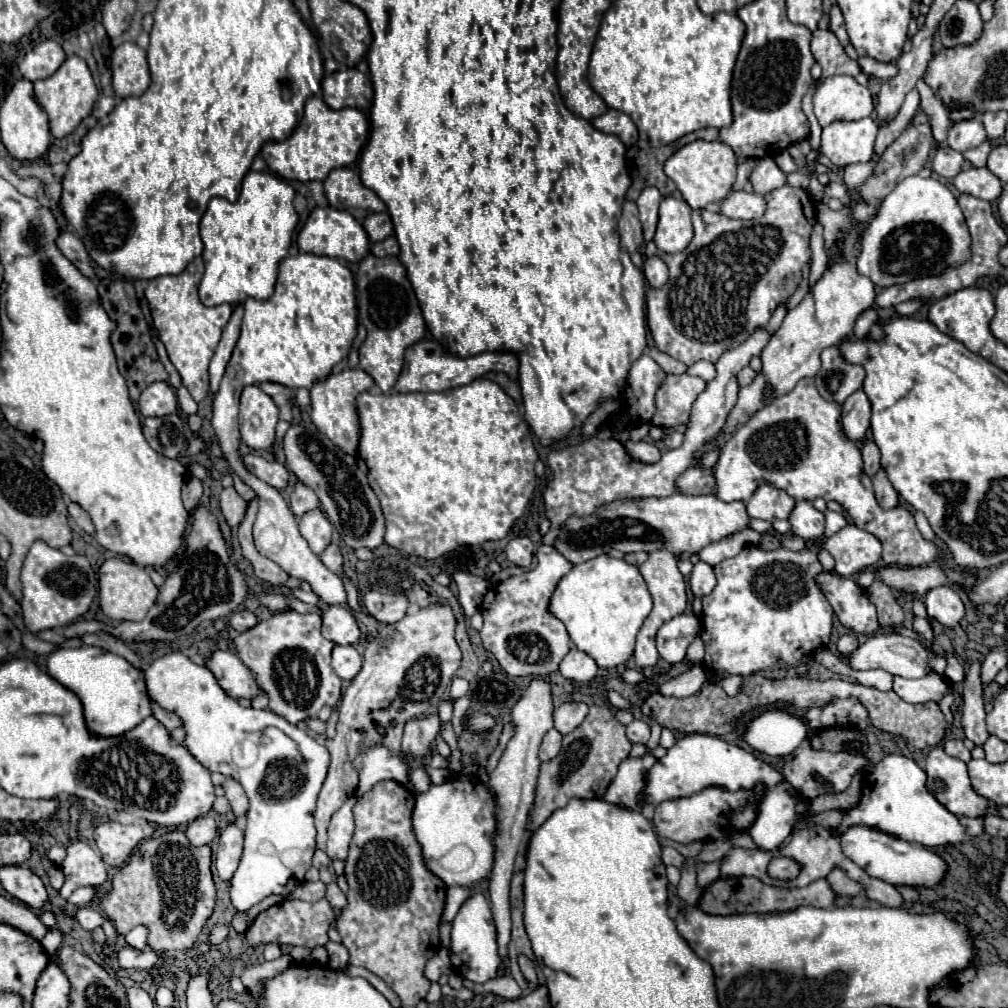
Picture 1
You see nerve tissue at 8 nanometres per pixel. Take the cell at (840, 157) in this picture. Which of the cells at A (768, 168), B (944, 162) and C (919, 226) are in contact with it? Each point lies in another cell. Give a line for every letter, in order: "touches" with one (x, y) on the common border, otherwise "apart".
A: apart
B: apart
C: apart

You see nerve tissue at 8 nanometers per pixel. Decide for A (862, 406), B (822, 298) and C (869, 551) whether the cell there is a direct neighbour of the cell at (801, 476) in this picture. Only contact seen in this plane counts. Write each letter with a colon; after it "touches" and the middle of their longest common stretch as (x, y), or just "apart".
A: touches (843, 428)
B: touches (772, 401)
C: touches (873, 535)

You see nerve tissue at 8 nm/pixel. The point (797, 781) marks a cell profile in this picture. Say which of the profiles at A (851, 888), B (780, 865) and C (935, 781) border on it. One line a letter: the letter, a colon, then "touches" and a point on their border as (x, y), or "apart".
A: apart
B: apart
C: apart

